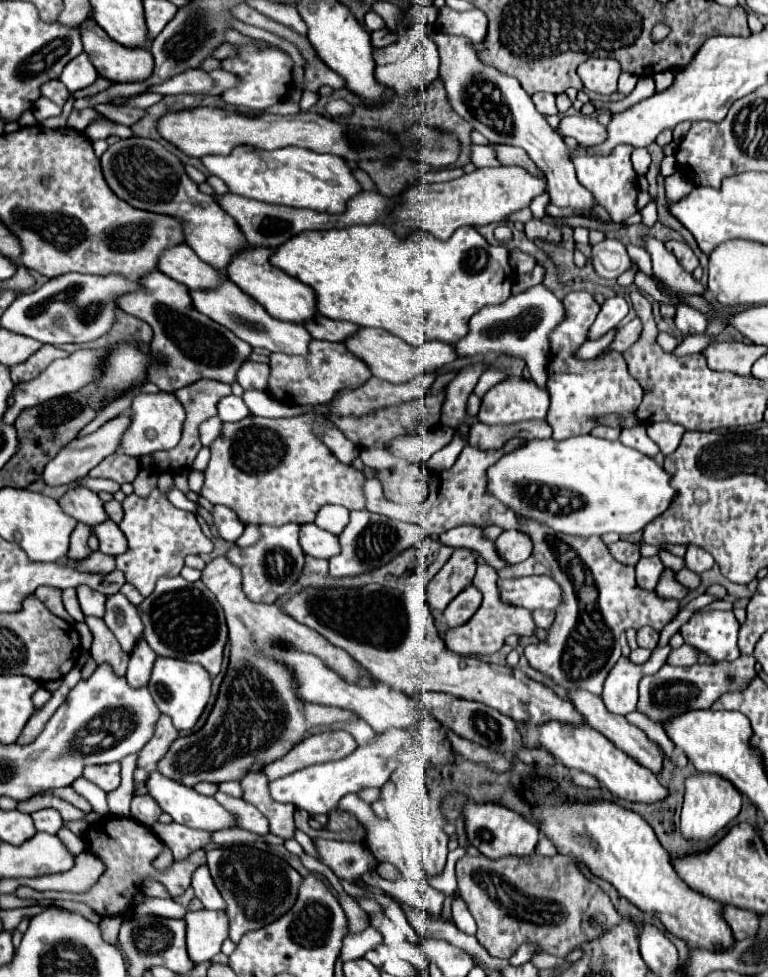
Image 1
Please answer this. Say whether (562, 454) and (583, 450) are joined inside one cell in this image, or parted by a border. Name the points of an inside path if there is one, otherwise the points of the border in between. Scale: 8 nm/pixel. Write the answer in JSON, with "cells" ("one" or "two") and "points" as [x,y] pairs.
{"cells":"one","points":[[573,454]]}

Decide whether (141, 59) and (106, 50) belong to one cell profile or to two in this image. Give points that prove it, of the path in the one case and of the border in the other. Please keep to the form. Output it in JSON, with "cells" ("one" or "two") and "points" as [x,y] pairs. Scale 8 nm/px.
{"cells":"one","points":[[124,57]]}

